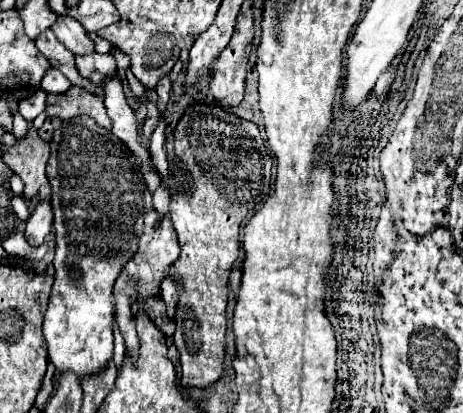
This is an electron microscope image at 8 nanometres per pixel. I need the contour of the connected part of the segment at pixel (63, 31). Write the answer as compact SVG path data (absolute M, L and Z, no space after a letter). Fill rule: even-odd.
M60 16L52 26L56 38L74 54L90 54L94 52L94 42L88 38L86 30L70 16Z

